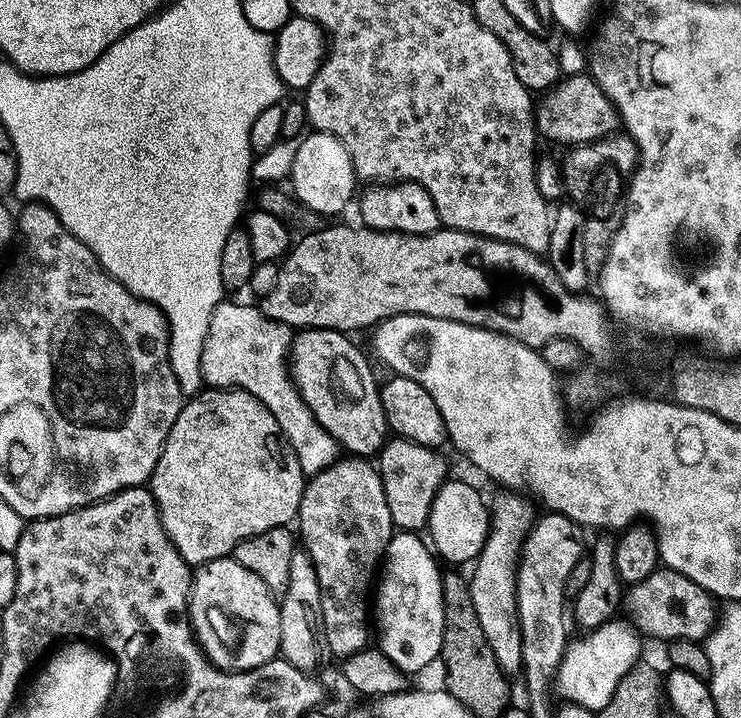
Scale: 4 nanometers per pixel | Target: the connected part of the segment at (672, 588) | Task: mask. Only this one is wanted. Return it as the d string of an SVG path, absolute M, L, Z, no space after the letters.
M657 566L646 578L631 585L630 592L632 592L630 623L641 637L657 636L662 642L678 639L704 642L717 627L717 601L712 593L698 586L698 582L686 578L686 574L678 574L669 568Z

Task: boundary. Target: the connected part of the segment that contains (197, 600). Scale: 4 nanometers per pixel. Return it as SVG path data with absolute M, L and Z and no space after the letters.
M231 555L195 565L187 615L196 643L213 668L222 672L245 672L277 659L279 652L276 651L282 645L277 597L254 570L246 570Z

